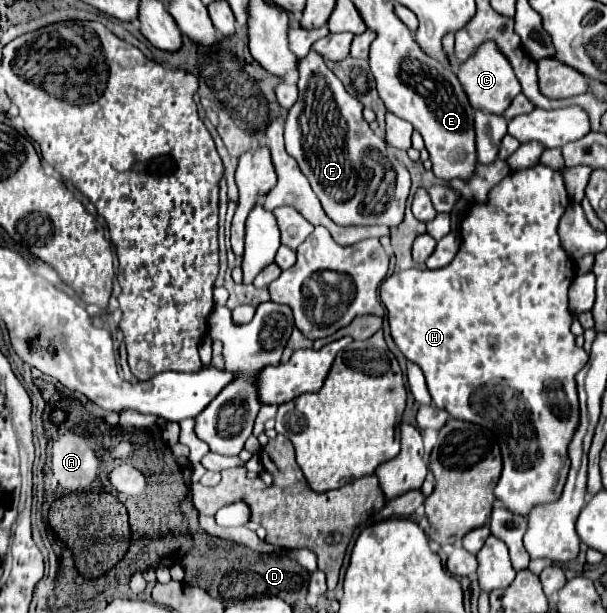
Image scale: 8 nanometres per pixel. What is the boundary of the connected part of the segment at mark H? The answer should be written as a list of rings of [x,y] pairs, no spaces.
[[[535,165],[531,169],[509,173],[505,179],[501,179],[499,185],[495,185],[491,189],[485,203],[473,203],[469,207],[469,213],[465,213],[465,217],[461,219],[461,245],[459,245],[455,259],[449,265],[445,265],[441,269],[433,269],[433,271],[431,269],[399,271],[399,273],[389,275],[381,283],[381,303],[387,309],[391,337],[395,341],[395,345],[399,347],[399,351],[409,361],[413,361],[421,367],[421,371],[427,379],[427,387],[433,397],[433,403],[439,409],[445,409],[455,419],[487,427],[489,431],[495,433],[499,449],[501,449],[501,457],[503,457],[503,473],[495,487],[495,497],[503,507],[507,507],[509,511],[513,511],[517,515],[529,515],[533,505],[555,501],[559,497],[565,477],[567,477],[567,471],[569,471],[567,445],[569,445],[573,431],[577,429],[577,423],[579,423],[579,401],[577,401],[575,375],[581,369],[581,365],[587,363],[589,355],[577,347],[575,335],[569,331],[573,315],[567,309],[567,289],[575,277],[575,265],[565,255],[565,251],[559,243],[559,235],[557,235],[557,225],[559,225],[559,219],[565,213],[567,205],[569,205],[569,197],[567,197],[563,177],[559,171],[553,171],[545,165]]]

